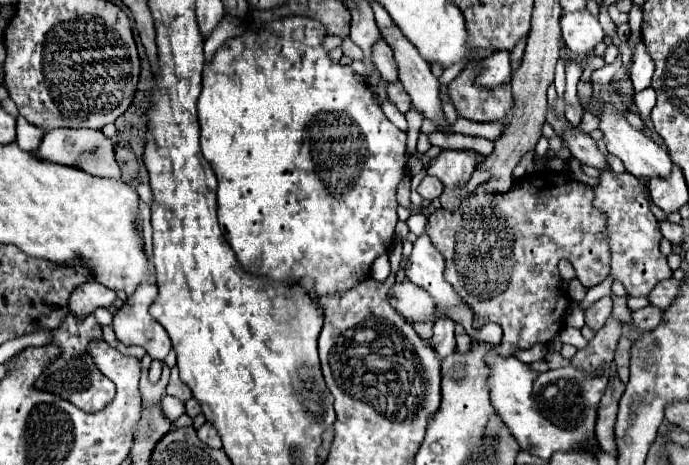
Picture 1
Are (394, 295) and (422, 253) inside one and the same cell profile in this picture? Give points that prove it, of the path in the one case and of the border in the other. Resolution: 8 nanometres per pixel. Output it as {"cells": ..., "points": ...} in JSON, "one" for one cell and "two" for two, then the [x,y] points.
{"cells":"two","points":[[407,280],[431,295],[437,311]]}

